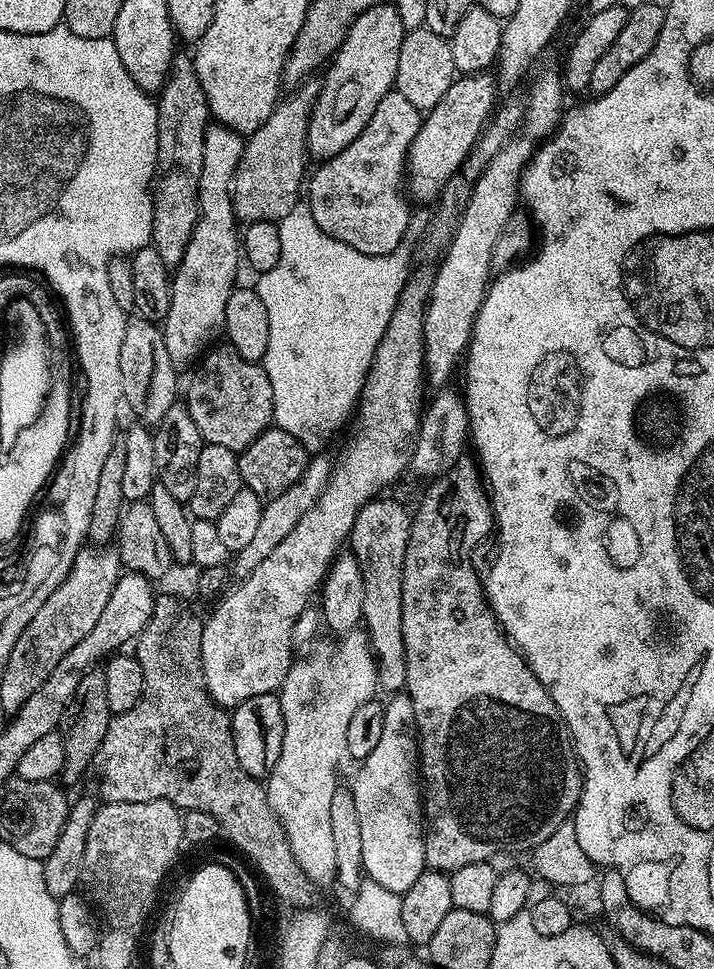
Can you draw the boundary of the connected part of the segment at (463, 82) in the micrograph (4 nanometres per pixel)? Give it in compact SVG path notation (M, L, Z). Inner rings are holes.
M491 71L457 75L456 81L442 94L438 106L427 109L420 129L408 151L408 192L413 201L428 204L437 199L448 181L463 169L464 160L484 131L498 99L498 81Z

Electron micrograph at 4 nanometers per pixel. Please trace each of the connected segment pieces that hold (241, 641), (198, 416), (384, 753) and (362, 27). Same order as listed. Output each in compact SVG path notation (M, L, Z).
M416 278L409 279L403 290L400 292L398 302L394 306L394 310L390 314L390 322L386 322L386 334L382 334L382 342L378 342L378 350L372 359L372 365L368 371L368 380L364 384L364 391L360 393L358 401L358 412L364 415L364 425L360 428L360 433L349 442L344 448L344 453L340 456L340 461L335 461L332 477L326 486L326 490L322 490L322 498L318 498L318 502L310 510L306 510L306 514L302 514L302 522L298 522L298 526L294 526L294 530L290 530L290 534L286 534L286 538L282 542L278 542L278 546L274 546L274 551L270 554L270 558L266 558L254 569L250 575L243 577L239 581L240 585L217 606L212 612L212 617L203 621L204 629L202 630L202 644L200 654L200 664L204 667L204 685L208 687L208 692L213 700L225 710L231 710L236 705L246 702L246 698L254 698L258 694L266 694L267 692L275 693L280 687L280 683L286 678L288 667L294 662L294 645L292 643L292 635L294 634L294 622L298 622L298 618L313 603L312 595L321 591L324 578L328 569L332 567L332 561L336 559L341 551L340 543L347 541L352 535L352 527L354 526L354 518L360 512L360 507L368 503L369 500L375 500L381 495L383 488L388 488L400 475L408 472L408 464L412 460L412 455L416 449L416 431L420 429L420 417L426 407L426 396L424 398L424 388L426 377L424 374L424 315L428 309L428 298L430 288L427 283L424 284Z
M227 342L221 344L213 345L201 359L203 362L190 382L184 402L205 443L223 446L239 454L273 423L273 391L261 363L242 358Z
M392 694L384 704L386 726L382 726L382 738L359 765L360 773L350 784L354 806L358 806L358 822L362 829L362 862L367 879L384 886L386 890L402 894L418 882L426 870L424 862L424 809L422 784L418 779L418 740L414 735L412 711L414 702L406 694Z
M377 2L370 10L357 16L348 28L348 36L340 44L340 51L327 65L328 77L323 77L316 105L308 119L308 155L317 161L329 160L342 154L370 122L378 102L393 91L398 74L398 50L402 50L406 29L402 14L395 3Z

